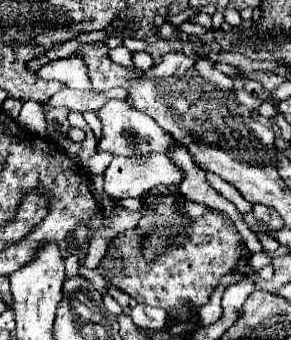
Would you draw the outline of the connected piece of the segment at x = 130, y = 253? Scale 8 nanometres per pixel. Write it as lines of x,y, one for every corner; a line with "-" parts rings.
208,212
200,216
198,220
192,222
190,228
186,228
186,234
188,238
180,238
180,236
174,238
176,244
182,244
180,248
158,256
154,262
148,262
140,252
141,237
144,237
144,234
128,229
114,240
125,264
124,271
115,269
112,264
112,252
107,251
100,266
100,273
114,282
116,288
136,298
136,302
148,306
160,306
170,316
184,320
184,302
190,302
196,308
206,304
212,290
220,284
220,276
232,272
240,256
240,244
242,244
242,238
236,232
232,220
228,216
220,216
220,212

